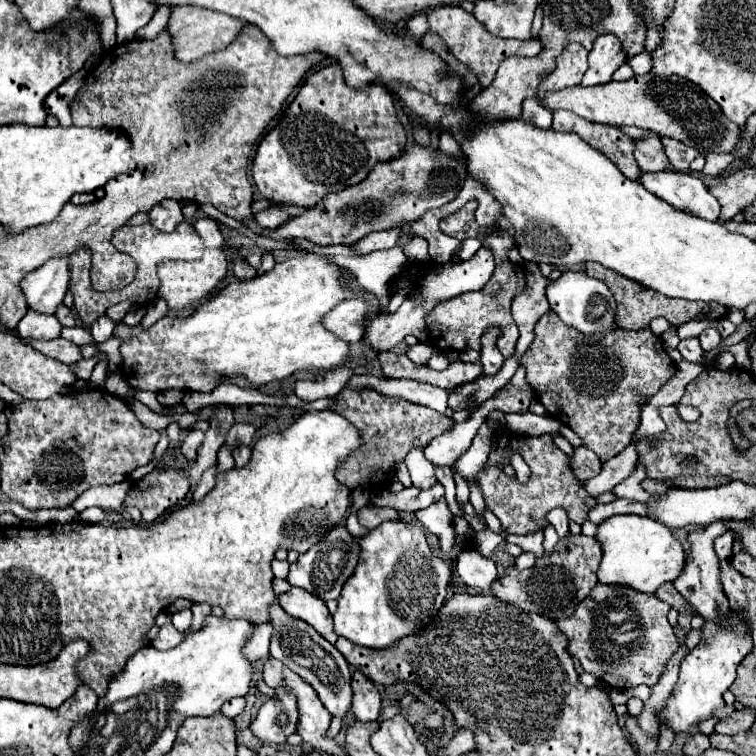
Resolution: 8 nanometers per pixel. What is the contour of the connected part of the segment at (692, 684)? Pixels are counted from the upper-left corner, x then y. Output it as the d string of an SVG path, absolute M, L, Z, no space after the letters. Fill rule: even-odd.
M729 609L727 615L727 623L715 623L715 621L707 621L701 629L701 641L685 655L685 659L681 661L681 669L679 669L679 681L665 705L665 709L657 715L659 723L667 723L675 733L689 729L693 723L699 723L703 719L713 717L713 709L715 707L723 707L723 691L727 691L735 677L737 677L737 667L739 663L751 653L753 649L753 639L751 639L751 629L749 629L749 621L743 617L741 611L733 611ZM731 619L741 621L743 625L747 625L745 633L735 633L731 629Z

